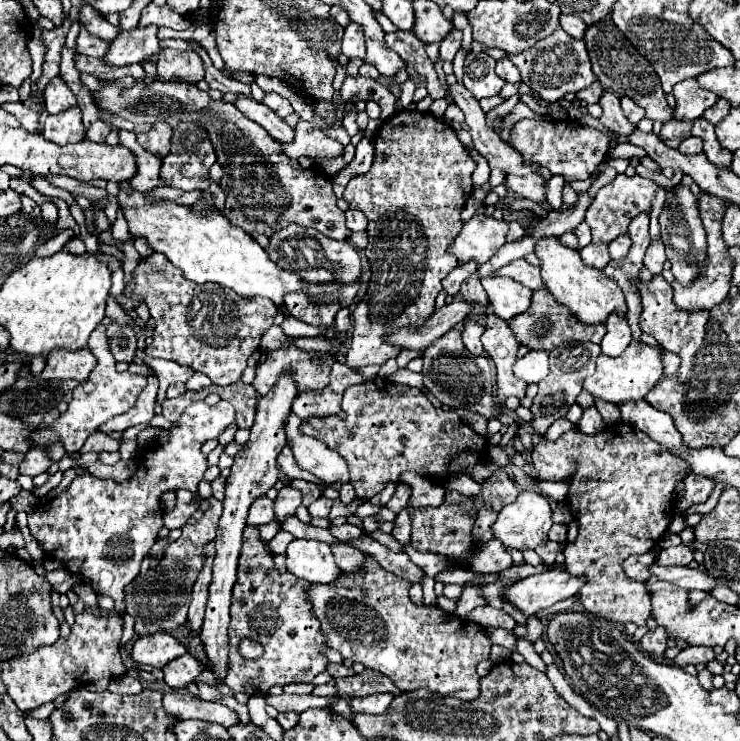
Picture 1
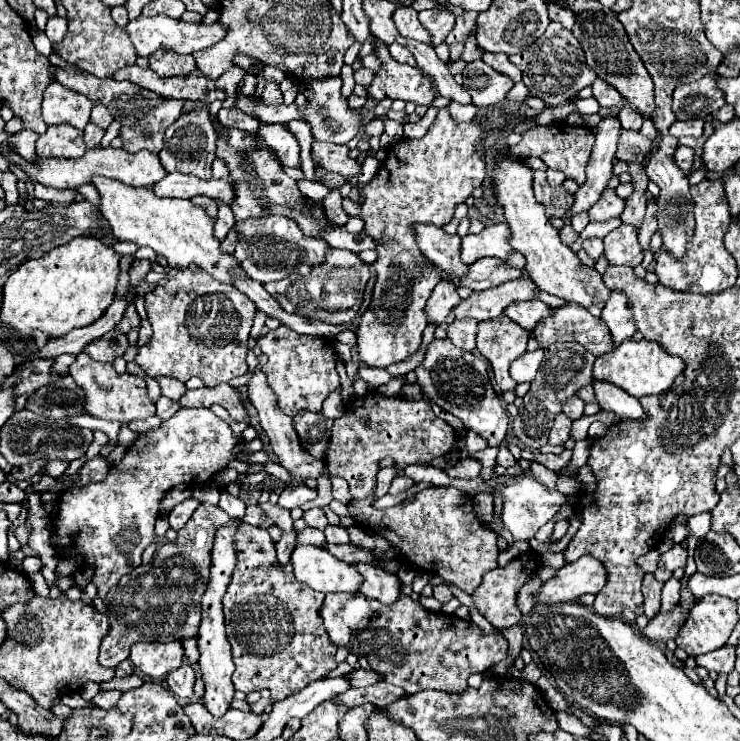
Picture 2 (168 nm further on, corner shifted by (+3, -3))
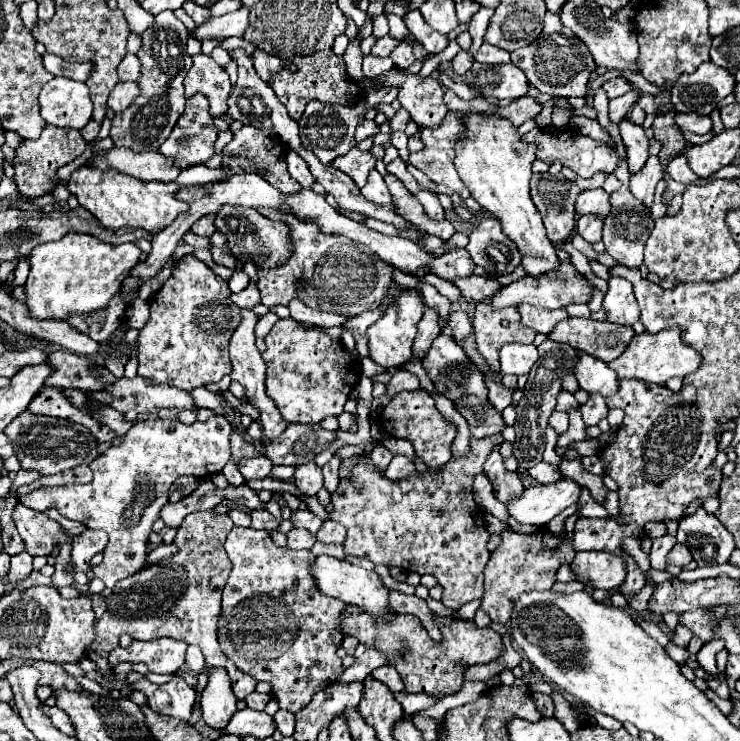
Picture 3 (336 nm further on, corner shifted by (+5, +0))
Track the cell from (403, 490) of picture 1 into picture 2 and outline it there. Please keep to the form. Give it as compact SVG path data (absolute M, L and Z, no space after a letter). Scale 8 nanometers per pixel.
M398 475L398 477L394 477L394 481L392 481L392 485L390 485L390 495L404 493L404 491L408 491L412 485L414 485L414 481L412 481L410 477Z

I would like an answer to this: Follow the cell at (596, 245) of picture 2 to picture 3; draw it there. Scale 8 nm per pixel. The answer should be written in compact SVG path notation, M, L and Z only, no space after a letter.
M582 216L576 222L576 232L588 242L596 244L602 240L602 220L596 216Z

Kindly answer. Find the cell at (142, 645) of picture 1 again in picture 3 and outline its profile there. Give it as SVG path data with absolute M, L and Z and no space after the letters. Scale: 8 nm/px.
M158 638L158 640L132 640L128 648L114 648L110 652L110 666L114 668L118 662L144 662L150 672L156 674L174 674L182 668L186 654L186 644L180 640Z

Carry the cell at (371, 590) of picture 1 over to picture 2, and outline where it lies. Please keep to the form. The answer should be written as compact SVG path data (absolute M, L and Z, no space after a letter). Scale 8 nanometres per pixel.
M350 593L326 595L322 619L330 641L350 649L354 655L364 655L370 667L384 675L384 681L408 693L424 689L450 693L450 685L466 685L472 673L482 673L504 661L508 651L508 643L500 631L486 635L472 621L432 613L408 595L402 595L398 605L382 605L362 595L350 597Z

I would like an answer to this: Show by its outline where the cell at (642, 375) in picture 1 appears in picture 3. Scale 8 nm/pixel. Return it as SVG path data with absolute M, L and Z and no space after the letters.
M668 328L658 334L644 332L640 336L634 336L630 340L628 348L624 350L624 354L620 354L608 366L612 370L616 370L618 378L636 378L636 380L654 382L654 384L666 384L674 376L684 378L686 374L694 372L698 368L698 364L700 364L700 354L694 348L682 344L680 328Z

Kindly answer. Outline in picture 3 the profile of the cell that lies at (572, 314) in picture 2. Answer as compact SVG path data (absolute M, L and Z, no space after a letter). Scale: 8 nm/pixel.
M566 318L554 326L552 334L548 334L550 340L566 342L572 348L604 362L618 358L632 336L634 330L628 326L616 326L592 318Z

